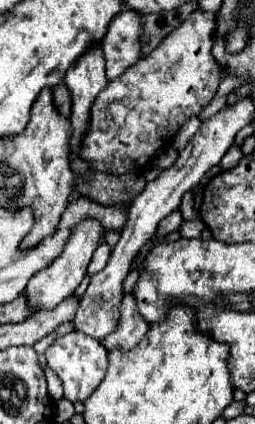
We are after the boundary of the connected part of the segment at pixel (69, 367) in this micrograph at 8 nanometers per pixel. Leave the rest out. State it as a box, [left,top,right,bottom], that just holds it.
[45,330,107,402]

